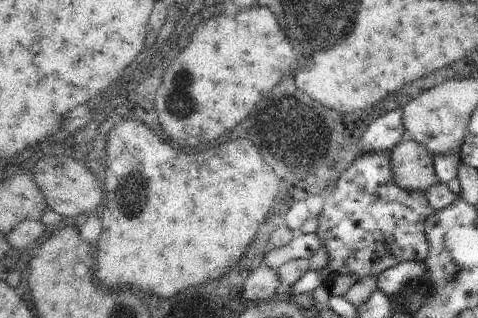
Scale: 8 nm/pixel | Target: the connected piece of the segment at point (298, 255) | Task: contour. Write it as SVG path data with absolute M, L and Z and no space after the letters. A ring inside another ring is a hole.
M295 234L293 240L277 250L269 250L265 256L257 258L257 264L279 270L289 260L309 260L319 250L321 240L317 234Z

